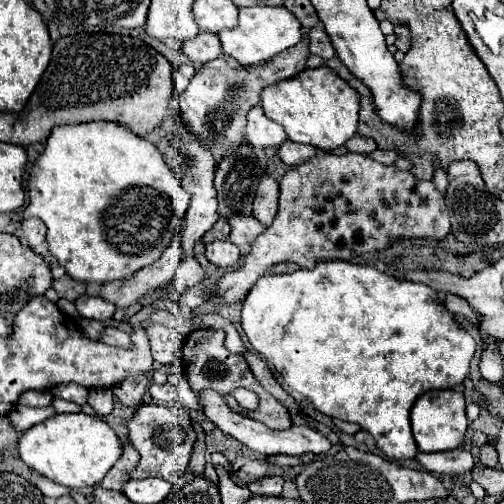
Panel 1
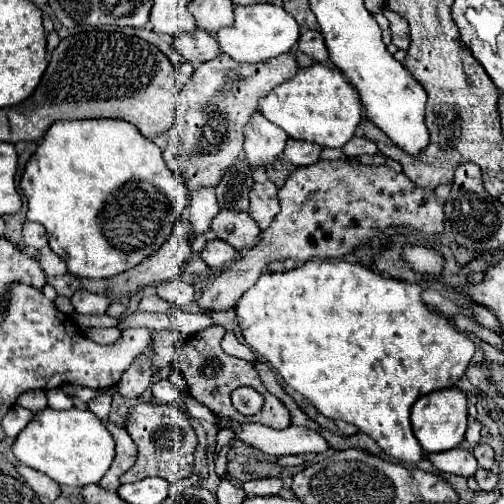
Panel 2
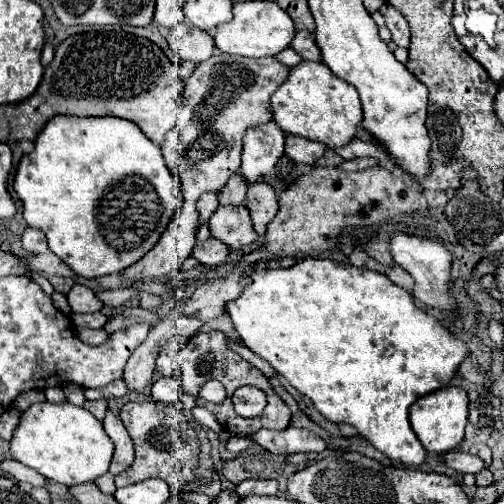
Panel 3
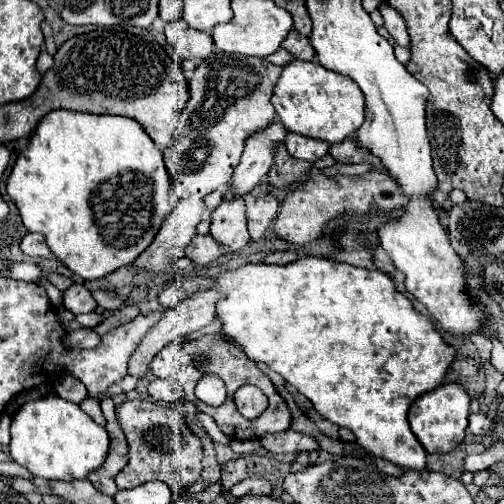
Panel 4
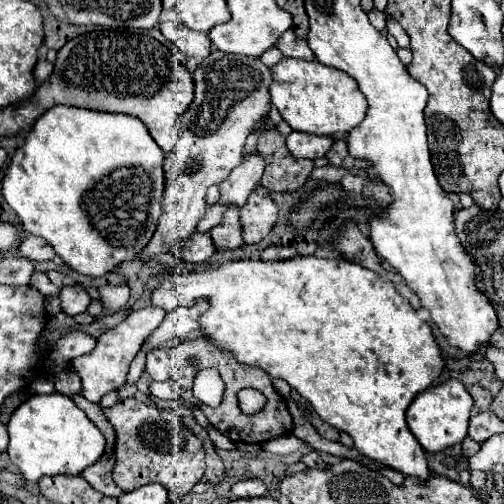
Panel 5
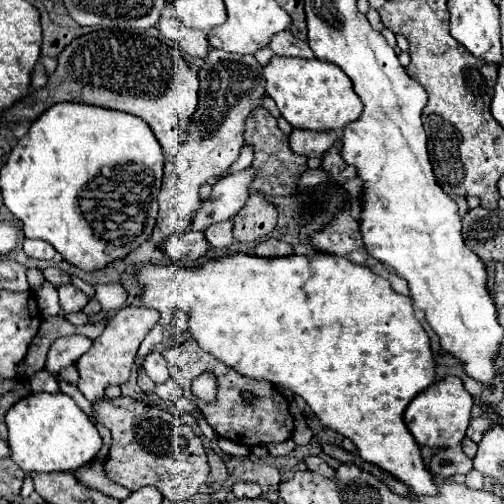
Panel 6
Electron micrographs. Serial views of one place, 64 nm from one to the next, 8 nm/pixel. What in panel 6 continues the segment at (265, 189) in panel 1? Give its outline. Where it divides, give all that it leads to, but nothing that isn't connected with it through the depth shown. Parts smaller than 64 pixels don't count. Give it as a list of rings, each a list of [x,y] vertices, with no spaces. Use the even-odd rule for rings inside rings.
[[[252,192],[246,206],[232,218],[232,234],[238,242],[256,242],[276,228],[276,208],[264,194]]]

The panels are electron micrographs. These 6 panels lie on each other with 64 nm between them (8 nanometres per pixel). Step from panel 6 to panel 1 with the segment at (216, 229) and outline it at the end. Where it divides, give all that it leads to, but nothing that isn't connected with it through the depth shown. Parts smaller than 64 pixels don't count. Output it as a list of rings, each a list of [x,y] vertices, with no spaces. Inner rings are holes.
[[[228,216],[228,224],[232,228],[228,240],[238,248],[248,248],[264,232],[264,226],[252,216]]]

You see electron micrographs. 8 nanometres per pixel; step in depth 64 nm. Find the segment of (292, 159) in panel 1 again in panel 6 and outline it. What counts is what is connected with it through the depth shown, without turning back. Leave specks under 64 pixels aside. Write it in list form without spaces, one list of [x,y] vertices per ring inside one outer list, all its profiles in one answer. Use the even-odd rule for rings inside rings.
[[[294,130],[290,134],[290,148],[304,156],[322,156],[338,140],[336,132],[314,132],[314,130]]]

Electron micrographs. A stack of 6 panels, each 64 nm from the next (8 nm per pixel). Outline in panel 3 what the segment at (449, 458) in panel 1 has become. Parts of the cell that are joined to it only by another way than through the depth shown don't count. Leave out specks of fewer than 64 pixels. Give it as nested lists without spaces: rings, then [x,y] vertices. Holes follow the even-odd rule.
[[[454,452],[452,454],[452,468],[458,472],[472,472],[478,474],[484,468],[484,460],[478,456],[472,456],[468,452]]]

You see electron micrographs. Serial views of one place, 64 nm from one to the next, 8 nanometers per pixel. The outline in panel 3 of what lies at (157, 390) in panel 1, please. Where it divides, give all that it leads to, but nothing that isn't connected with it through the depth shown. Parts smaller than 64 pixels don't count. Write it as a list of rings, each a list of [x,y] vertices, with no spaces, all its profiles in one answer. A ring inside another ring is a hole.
[[[160,378],[160,380],[152,382],[150,392],[152,392],[152,398],[156,402],[174,404],[182,396],[182,386],[176,378]]]

